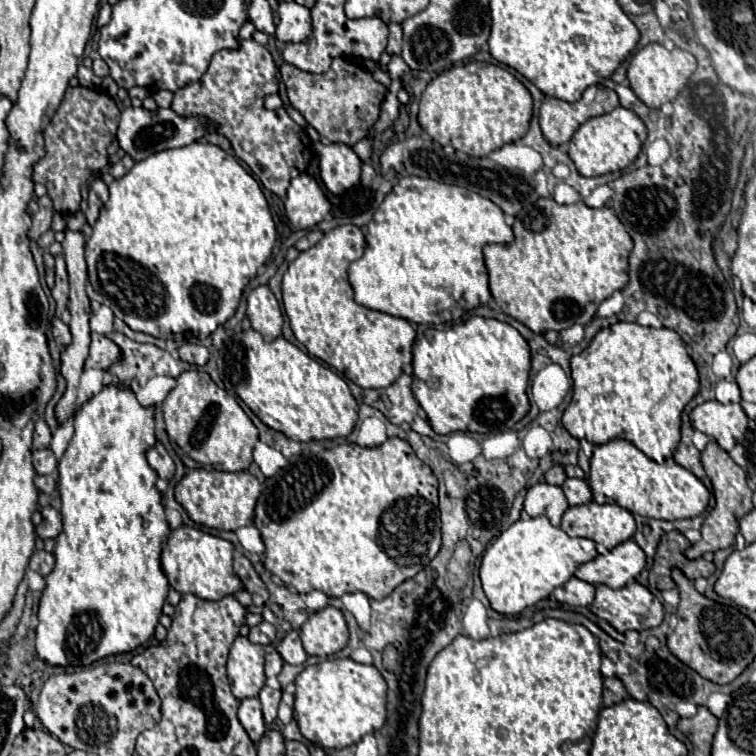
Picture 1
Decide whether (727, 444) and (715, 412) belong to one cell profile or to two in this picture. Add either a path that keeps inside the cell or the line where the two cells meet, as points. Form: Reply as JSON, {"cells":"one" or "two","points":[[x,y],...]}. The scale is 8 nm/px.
{"cells":"one","points":[[727,442]]}

